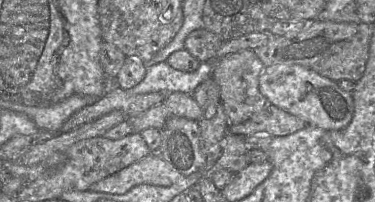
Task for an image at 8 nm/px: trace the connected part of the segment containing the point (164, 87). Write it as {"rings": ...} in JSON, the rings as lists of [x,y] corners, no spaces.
{"rings":[[[166,61],[148,64],[144,79],[133,88],[130,88],[129,91],[134,94],[153,92],[192,94],[199,84],[211,77],[212,66],[213,61],[201,62],[197,70],[184,72],[174,69]]]}

